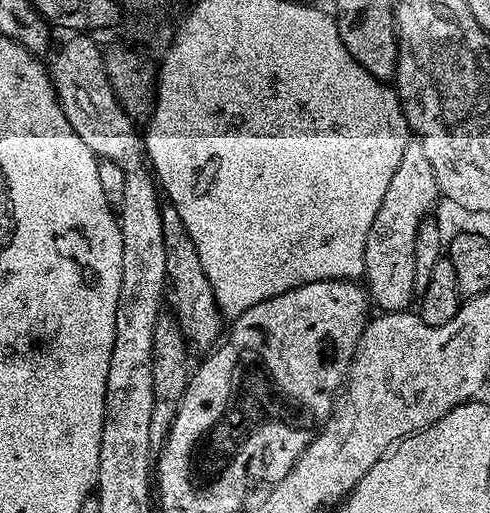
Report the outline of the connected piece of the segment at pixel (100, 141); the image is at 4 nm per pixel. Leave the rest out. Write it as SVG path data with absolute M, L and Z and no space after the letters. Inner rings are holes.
M72 34L68 41L57 50L51 53L52 61L47 61L46 71L52 80L52 85L56 91L58 102L62 106L62 114L66 114L66 122L74 126L74 134L90 146L90 150L95 152L101 161L109 160L112 164L121 164L121 169L131 170L141 163L142 160L142 136L134 125L133 117L129 116L127 110L120 105L120 100L116 97L116 92L112 89L112 84L108 81L108 75L104 69L105 53L100 52L100 48L91 40L88 34Z

